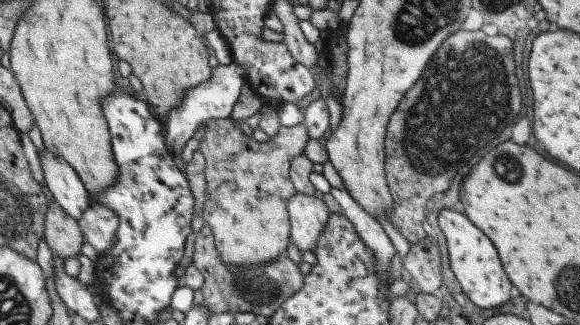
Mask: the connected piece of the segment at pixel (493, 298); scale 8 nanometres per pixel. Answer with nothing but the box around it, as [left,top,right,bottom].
[437,207,512,309]

